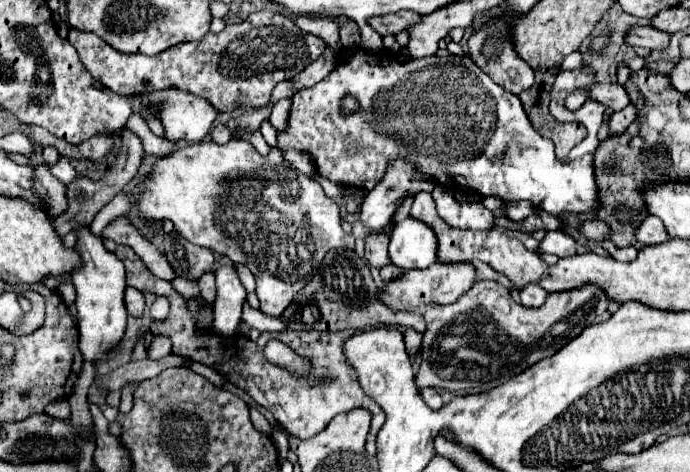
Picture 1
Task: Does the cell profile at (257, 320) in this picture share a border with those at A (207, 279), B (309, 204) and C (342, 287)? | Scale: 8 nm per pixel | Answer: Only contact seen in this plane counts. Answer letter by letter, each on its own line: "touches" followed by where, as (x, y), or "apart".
A: apart
B: touches (266, 314)
C: touches (283, 322)

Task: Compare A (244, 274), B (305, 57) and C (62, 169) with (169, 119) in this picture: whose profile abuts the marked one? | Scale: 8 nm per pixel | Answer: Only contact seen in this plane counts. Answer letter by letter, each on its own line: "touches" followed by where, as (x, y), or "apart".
A: apart
B: touches (185, 91)
C: apart

